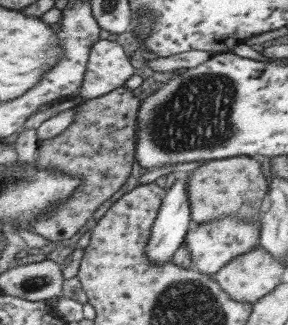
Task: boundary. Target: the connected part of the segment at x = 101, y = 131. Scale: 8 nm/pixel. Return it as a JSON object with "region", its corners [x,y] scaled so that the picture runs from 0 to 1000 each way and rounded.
{"region":[[[424,268],[399,271],[399,277],[385,277],[385,283],[358,289],[344,302],[281,314],[264,329],[260,360],[253,360],[253,372],[247,372],[247,385],[233,397],[198,418],[132,440],[128,492],[115,498],[132,520],[205,526],[243,545],[267,545],[278,560],[247,603],[236,603],[215,622],[201,622],[201,628],[174,628],[174,640],[160,640],[142,662],[128,662],[115,680],[101,680],[94,686],[101,711],[135,720],[170,745],[247,732],[319,668],[337,634],[417,578],[455,529],[455,502],[462,502],[465,489],[462,415],[479,320],[479,302],[462,298],[455,280]]]}

